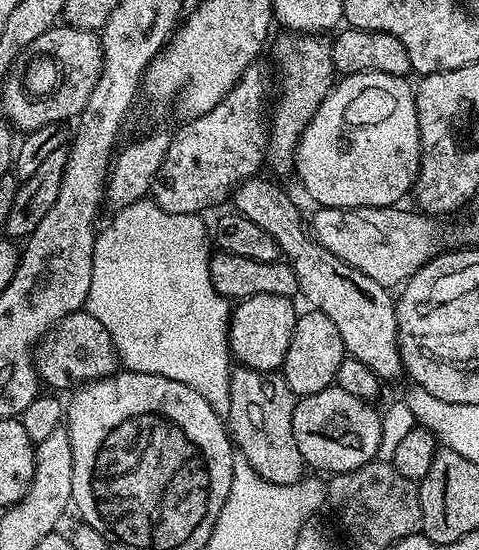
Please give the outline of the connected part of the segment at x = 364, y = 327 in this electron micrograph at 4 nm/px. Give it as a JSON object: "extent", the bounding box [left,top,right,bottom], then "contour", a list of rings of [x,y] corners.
{"extent":[232,177,403,380],"contour":[[[262,177],[246,178],[236,187],[232,195],[233,209],[264,228],[264,232],[276,240],[285,261],[296,272],[298,294],[306,297],[313,309],[324,312],[324,316],[328,316],[328,320],[340,328],[340,340],[344,340],[349,357],[372,368],[380,380],[401,375],[403,368],[398,351],[398,312],[391,291],[315,240],[297,204],[276,183]]]}

